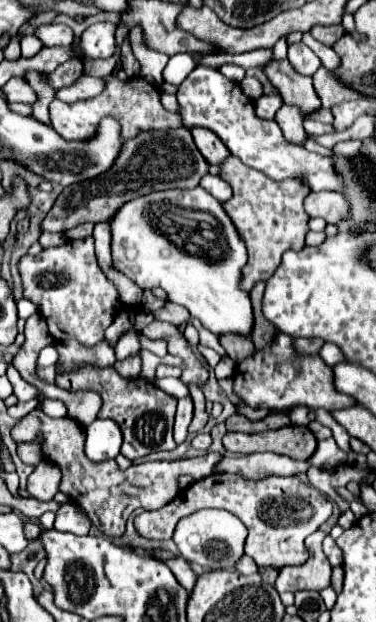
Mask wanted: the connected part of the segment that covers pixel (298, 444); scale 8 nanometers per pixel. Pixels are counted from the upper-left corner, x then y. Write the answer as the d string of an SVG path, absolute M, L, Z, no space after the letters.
M287 425L275 431L263 433L227 433L223 437L223 447L233 453L261 453L271 451L279 455L287 455L291 459L305 461L315 453L315 435L307 427Z

